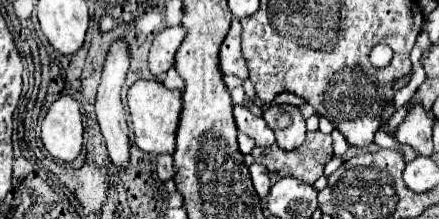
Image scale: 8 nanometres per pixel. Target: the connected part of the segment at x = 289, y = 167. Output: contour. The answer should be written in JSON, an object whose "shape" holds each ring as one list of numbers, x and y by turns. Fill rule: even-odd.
{"shape":[[321,131,307,133,307,139,301,147,293,151,281,149,277,143,271,147,255,147,251,151,255,163,267,167,271,181,279,181,281,177,297,177,309,185,313,185,321,175,325,163,333,157,331,135,323,135]]}

